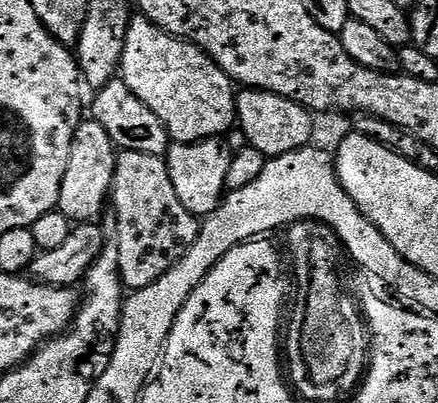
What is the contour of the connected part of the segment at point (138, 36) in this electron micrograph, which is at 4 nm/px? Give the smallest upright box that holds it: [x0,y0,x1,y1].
[120,19,236,144]

